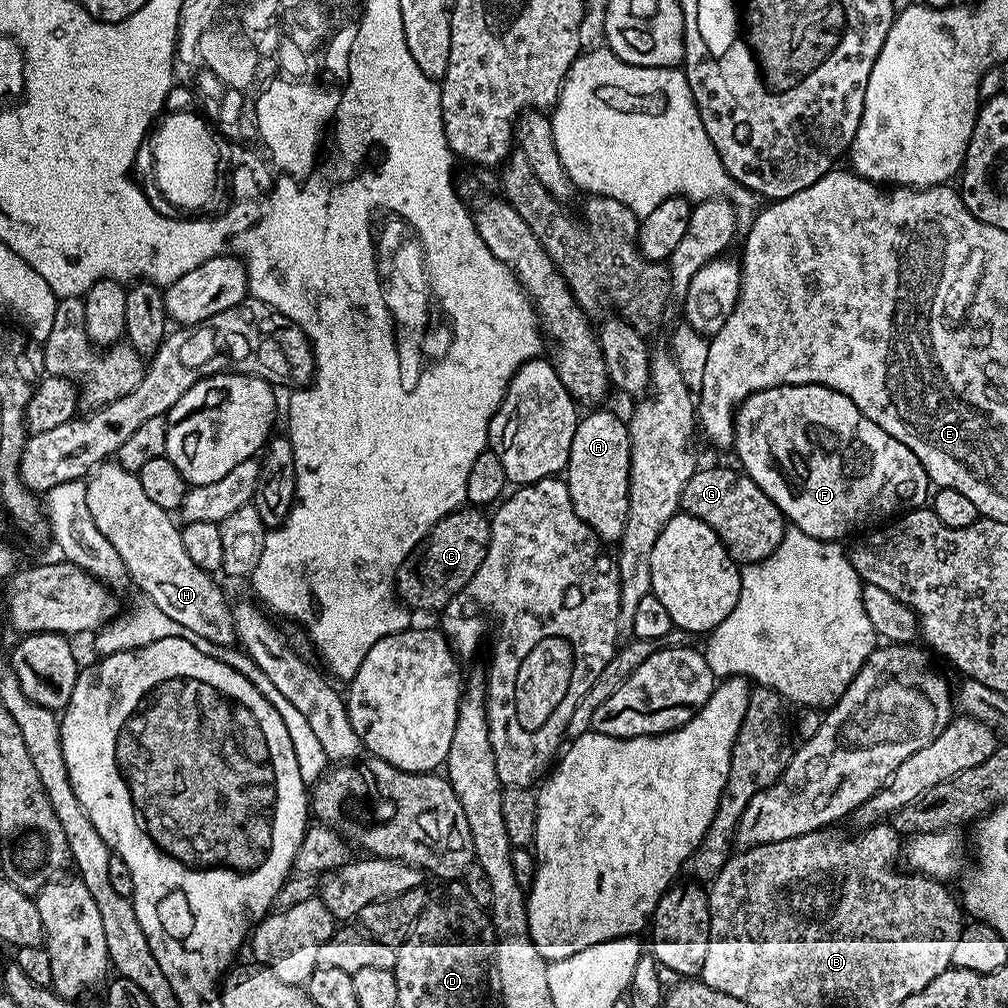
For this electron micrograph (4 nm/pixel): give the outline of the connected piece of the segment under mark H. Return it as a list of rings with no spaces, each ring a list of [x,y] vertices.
[[[105,462],[87,477],[85,488],[86,504],[90,508],[94,524],[122,558],[127,579],[132,584],[136,583],[148,595],[145,596],[147,603],[153,604],[167,617],[174,619],[187,630],[192,630],[198,638],[208,640],[213,646],[235,645],[236,631],[232,625],[232,609],[229,600],[224,598],[223,590],[212,581],[215,580],[213,573],[194,566],[194,561],[186,555],[177,521],[166,510],[162,510],[162,506],[157,506],[151,498],[146,498],[139,475],[126,471],[122,465],[115,462]]]

